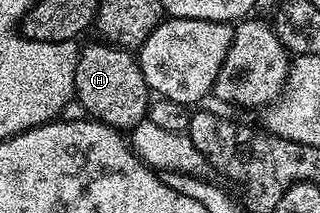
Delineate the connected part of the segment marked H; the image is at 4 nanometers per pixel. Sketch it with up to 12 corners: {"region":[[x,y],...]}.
{"region":[[105,40],[78,52],[74,98],[129,132],[152,91],[137,57]]}

